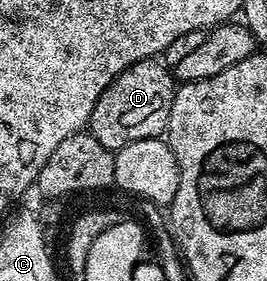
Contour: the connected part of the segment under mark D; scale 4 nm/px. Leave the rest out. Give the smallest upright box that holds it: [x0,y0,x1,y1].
[88,59,177,151]

